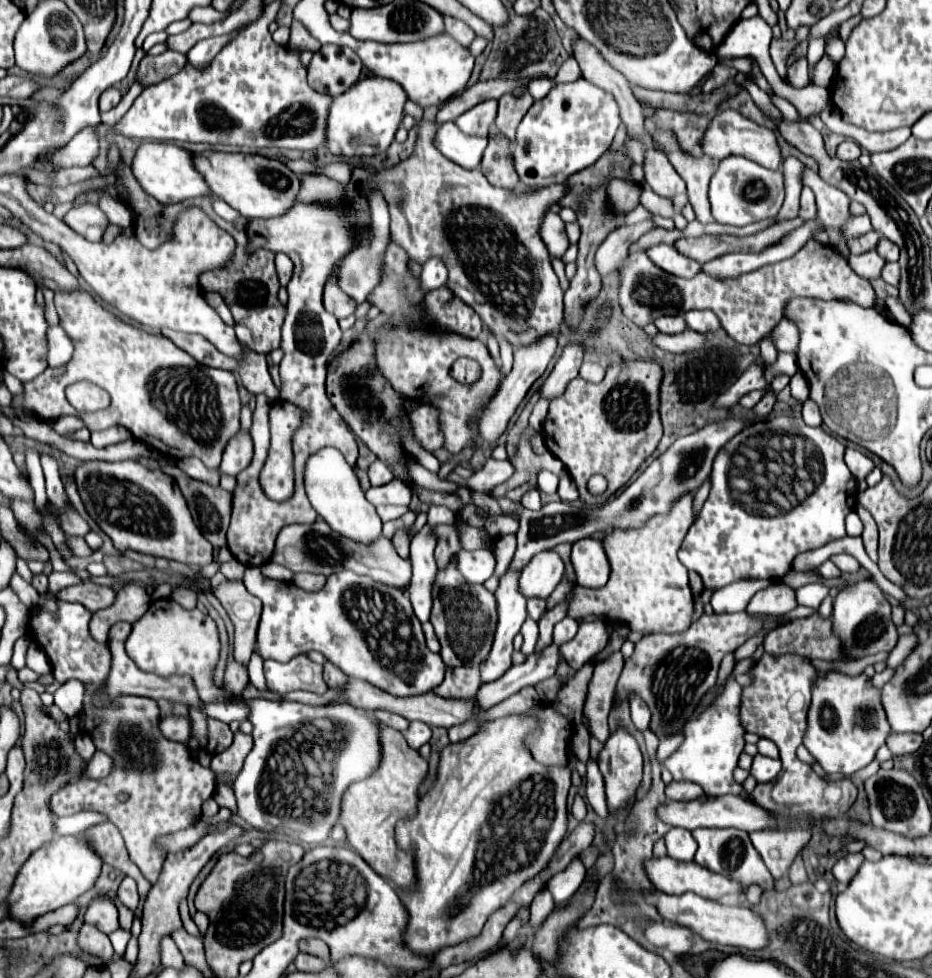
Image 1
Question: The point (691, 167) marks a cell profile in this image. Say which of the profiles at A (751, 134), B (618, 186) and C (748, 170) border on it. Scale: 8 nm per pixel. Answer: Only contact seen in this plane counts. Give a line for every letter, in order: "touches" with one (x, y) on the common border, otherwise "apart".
A: touches (705, 155)
B: apart
C: touches (709, 199)

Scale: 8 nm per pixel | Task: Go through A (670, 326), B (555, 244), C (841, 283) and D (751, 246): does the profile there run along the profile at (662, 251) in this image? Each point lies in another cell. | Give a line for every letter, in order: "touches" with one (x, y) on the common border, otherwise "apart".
A: apart
B: apart
C: touches (665, 271)
D: touches (685, 255)

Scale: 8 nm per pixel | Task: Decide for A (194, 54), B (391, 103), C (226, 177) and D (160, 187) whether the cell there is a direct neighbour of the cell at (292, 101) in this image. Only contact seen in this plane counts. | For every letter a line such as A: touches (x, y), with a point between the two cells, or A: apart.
A: touches (213, 57)
B: touches (326, 123)
C: touches (246, 149)
D: touches (161, 141)

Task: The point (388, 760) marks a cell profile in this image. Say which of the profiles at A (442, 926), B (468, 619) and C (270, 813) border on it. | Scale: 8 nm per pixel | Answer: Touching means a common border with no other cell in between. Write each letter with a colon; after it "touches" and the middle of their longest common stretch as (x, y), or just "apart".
A: touches (408, 849)
B: apart
C: touches (367, 777)

